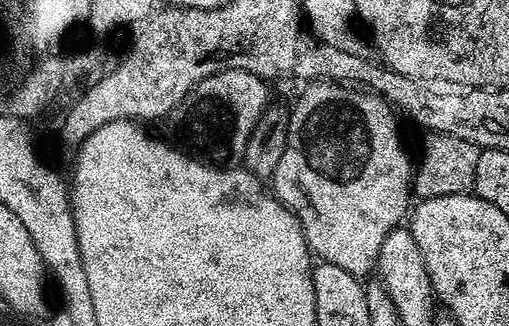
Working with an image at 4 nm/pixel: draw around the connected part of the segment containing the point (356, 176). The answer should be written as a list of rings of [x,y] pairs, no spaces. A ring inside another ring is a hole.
[[[324,80],[310,82],[304,89],[307,90],[296,99],[295,106],[291,109],[291,118],[285,121],[287,138],[281,159],[278,160],[277,167],[269,178],[269,185],[282,205],[299,220],[299,226],[307,240],[307,248],[311,250],[312,254],[320,262],[336,265],[341,267],[341,271],[349,271],[354,277],[362,278],[363,273],[371,273],[376,268],[381,243],[402,222],[399,221],[402,217],[404,220],[405,214],[408,212],[407,196],[410,198],[413,193],[413,157],[412,154],[411,157],[407,154],[407,149],[403,146],[403,137],[399,134],[400,118],[397,116],[396,110],[376,93],[362,87],[352,87],[346,83]]]

